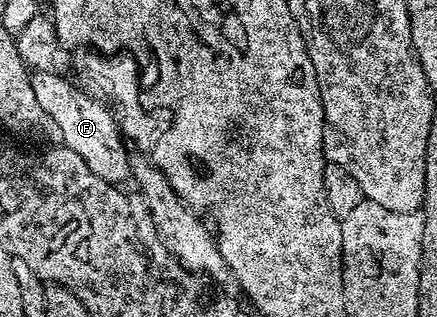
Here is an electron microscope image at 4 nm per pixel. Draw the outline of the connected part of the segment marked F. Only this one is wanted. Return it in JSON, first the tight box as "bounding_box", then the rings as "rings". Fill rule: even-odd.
{"bounding_box":[31,70,132,185],"rings":[[[37,70],[31,73],[31,87],[38,104],[54,120],[54,124],[58,125],[58,136],[64,146],[77,152],[96,176],[101,176],[112,185],[121,185],[131,177],[132,158],[128,156],[125,139],[113,113],[108,106],[105,107],[86,93],[72,90],[71,84],[56,73],[54,70]]]}

